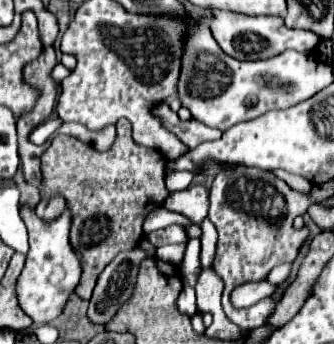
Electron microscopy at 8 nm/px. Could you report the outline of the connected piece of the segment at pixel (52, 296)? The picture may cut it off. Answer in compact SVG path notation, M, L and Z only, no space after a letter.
M21 208L21 218L25 220L29 230L31 250L27 254L25 268L17 280L17 298L23 312L31 316L35 324L47 324L63 310L69 294L75 290L77 280L81 276L79 258L69 244L71 218L69 218L69 210L65 210L55 222L45 224L29 208Z

